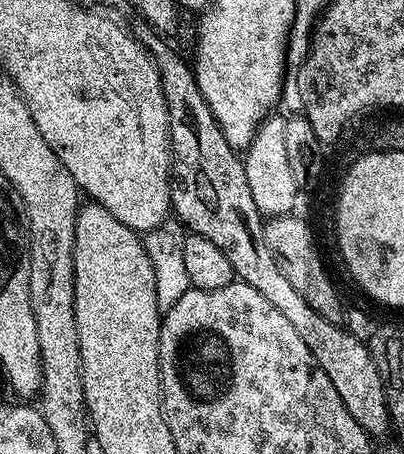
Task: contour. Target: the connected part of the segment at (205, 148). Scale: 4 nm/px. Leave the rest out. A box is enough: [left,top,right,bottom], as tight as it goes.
[137,29,388,436]

